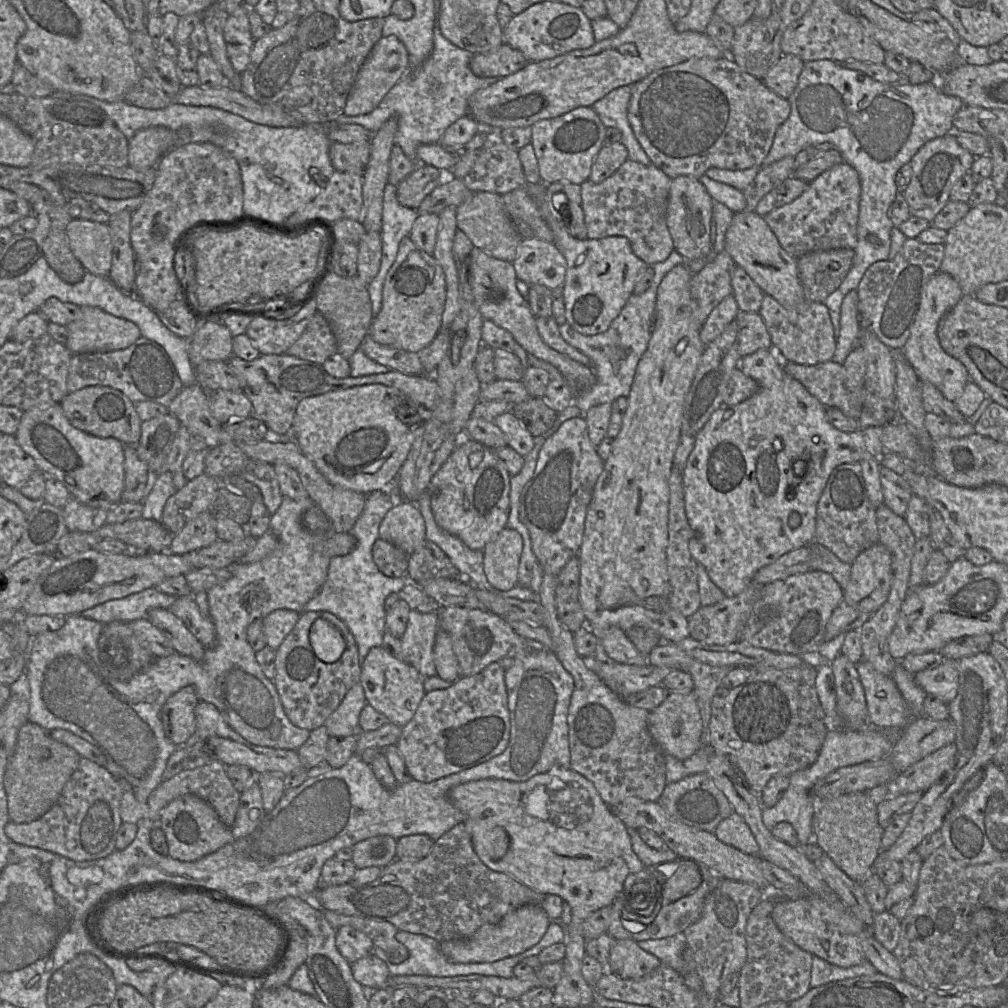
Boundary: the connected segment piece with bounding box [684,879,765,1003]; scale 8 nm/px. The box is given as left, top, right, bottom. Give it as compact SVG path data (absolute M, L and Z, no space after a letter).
M721 879L706 897L699 920L684 931L687 945L693 951L696 971L702 980L704 992L717 1003L720 1003L723 982L730 975L739 973L746 963L747 919L764 897L765 892L753 884Z

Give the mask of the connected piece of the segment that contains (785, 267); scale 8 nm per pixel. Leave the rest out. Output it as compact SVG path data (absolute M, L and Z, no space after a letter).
M755 211L736 212L726 231L725 249L736 265L743 268L764 294L775 298L785 308L798 307L807 300L800 282L797 258L779 243L763 216Z

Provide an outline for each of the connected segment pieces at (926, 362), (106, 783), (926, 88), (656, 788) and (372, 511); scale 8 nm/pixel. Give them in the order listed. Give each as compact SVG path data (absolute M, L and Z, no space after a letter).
M938 271L927 283L920 306L910 330L910 336L902 348L902 354L913 366L921 381L933 384L949 401L954 402L970 380L962 362L947 354L941 347L937 329L943 316L961 299L959 283L949 274Z
M81 757L60 797L43 816L30 823L10 821L4 831L17 844L40 848L76 862L104 858L116 850L116 835L123 823L119 810L123 793L121 785L105 767Z
M827 59L805 62L798 85L788 98L790 115L777 129L772 147L761 166L770 165L786 156L796 156L810 146L830 142L841 153L843 162L853 166L860 176L858 242L854 249L853 264L839 287L823 302L829 310L835 340L840 333L841 304L845 295L851 290L857 290L863 274L873 263L888 259L893 227L889 209L898 192L895 182L897 171L909 163L925 143L953 132L953 119L965 106L960 98L942 93L935 82L919 85L912 85L907 81L886 84L862 72L847 69L840 63Z
M543 574L539 602L504 598L477 587L475 590L484 610L505 620L542 625L550 632L554 641L554 652L574 679L574 691L567 715L570 769L591 781L601 799L609 806L620 804L629 798L658 802L667 785L665 754L648 730L649 712L629 705L612 692L588 667L586 660L577 653L573 640L574 633L563 625L557 613L556 584L557 577Z
M387 489L367 494L364 510L349 532L357 540L355 547L344 556L331 558L324 583L303 609L303 612L330 612L346 624L358 647L360 667L369 650L382 645L386 632L385 599L392 593L398 594L410 581L408 576L392 578L384 575L372 556L373 544L379 538L380 524L395 502L396 499Z

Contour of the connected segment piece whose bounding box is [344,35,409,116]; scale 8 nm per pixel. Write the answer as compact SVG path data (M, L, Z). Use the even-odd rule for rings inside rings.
M394 35L381 37L361 66L349 92L345 116L358 116L373 111L387 92L408 72L409 54L405 45Z

